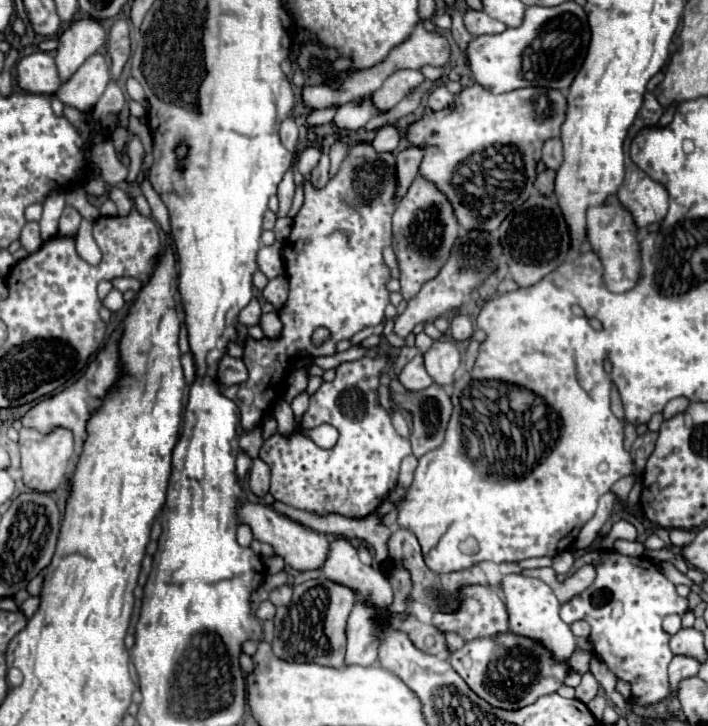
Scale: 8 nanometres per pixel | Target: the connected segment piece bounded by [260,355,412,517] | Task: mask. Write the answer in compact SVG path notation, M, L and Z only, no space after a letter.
M362 357L336 367L336 379L322 383L310 397L310 407L302 417L306 429L328 423L338 429L340 437L332 449L320 449L304 435L292 435L286 449L276 449L276 435L262 449L260 459L270 467L270 495L276 501L318 515L340 513L344 517L366 517L396 487L398 469L406 455L412 453L410 441L400 437L390 423L388 411L378 403L378 385L382 365L388 357Z

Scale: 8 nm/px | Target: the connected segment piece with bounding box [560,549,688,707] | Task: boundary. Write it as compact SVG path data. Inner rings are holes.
M592 549L578 557L574 561L574 567L580 567L584 563L592 563L596 567L596 579L594 583L584 589L580 595L572 597L568 603L560 607L560 617L564 623L572 625L574 621L586 621L592 627L592 649L594 655L608 665L608 669L618 677L630 683L632 689L632 703L638 703L642 707L652 705L668 697L668 665L672 661L670 653L670 633L662 629L662 619L670 613L682 615L688 609L688 601L678 597L674 585L660 573L660 569L648 559L648 557L628 557L618 551L606 551L606 549Z

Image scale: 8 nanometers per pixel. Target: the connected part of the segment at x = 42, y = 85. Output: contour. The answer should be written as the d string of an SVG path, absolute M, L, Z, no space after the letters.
M42 51L22 57L16 63L16 85L24 93L40 93L40 95L56 93L60 87L60 79L56 73L54 57Z

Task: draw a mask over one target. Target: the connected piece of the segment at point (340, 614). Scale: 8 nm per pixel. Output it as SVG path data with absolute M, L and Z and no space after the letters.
M326 577L310 579L294 587L294 603L288 605L288 613L280 613L280 607L274 617L274 641L272 649L280 659L286 661L302 661L302 663L318 663L318 665L328 665L328 667L342 667L344 665L344 655L346 655L346 621L348 615L356 603L358 595L354 589L338 585Z

